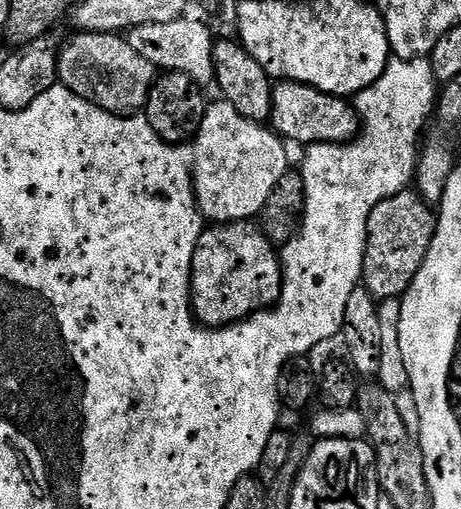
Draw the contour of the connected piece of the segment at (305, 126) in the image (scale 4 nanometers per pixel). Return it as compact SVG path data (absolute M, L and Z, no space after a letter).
M283 80L273 85L272 127L286 141L308 146L310 144L347 144L357 139L362 131L361 117L356 107L344 96L320 92L309 84Z

